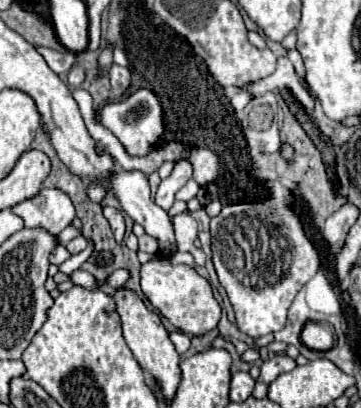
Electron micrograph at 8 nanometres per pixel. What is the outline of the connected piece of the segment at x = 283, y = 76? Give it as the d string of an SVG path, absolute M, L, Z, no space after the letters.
M279 57L277 60L277 71L273 75L269 75L267 79L261 79L257 83L251 83L247 87L247 91L251 91L253 95L263 95L267 91L277 91L277 89L288 89L295 97L295 99L307 110L306 112L314 121L312 113L314 109L314 103L311 96L303 88L297 75L295 75L295 69L291 65L288 57Z

